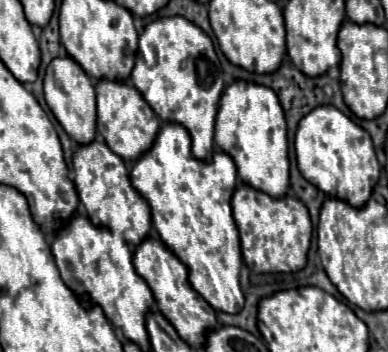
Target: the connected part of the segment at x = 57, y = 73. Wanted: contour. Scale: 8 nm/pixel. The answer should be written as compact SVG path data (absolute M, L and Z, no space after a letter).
M54 58L46 70L44 78L46 104L62 124L66 134L76 142L92 142L96 138L96 94L92 80L72 58Z

